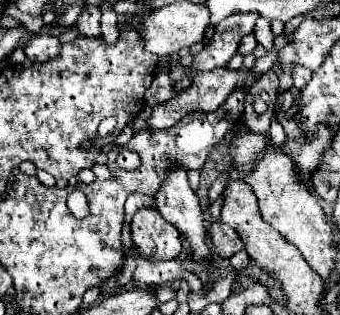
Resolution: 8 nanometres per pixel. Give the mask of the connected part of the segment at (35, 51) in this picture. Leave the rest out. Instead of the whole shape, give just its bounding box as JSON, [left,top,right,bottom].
[25,35,61,63]

